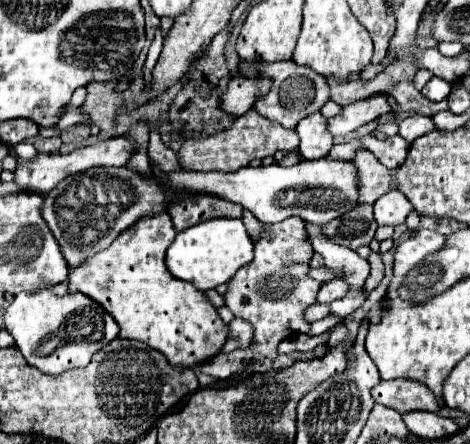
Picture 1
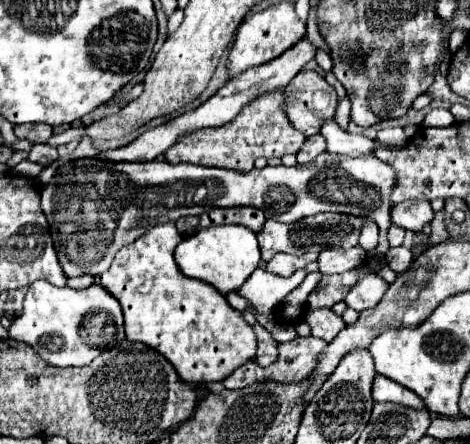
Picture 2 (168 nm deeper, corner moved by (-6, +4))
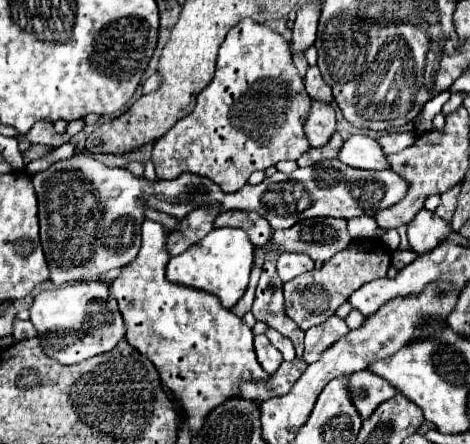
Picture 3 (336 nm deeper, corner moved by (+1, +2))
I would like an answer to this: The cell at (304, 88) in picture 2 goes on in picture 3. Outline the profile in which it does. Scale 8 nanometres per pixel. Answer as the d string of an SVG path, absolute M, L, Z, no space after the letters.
M313 101L309 119L305 123L305 135L311 147L323 147L331 135L337 131L337 117L329 103Z

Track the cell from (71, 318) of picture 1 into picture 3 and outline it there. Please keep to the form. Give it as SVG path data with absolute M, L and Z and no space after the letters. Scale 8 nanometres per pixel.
M81 281L41 291L29 311L41 347L51 359L63 365L81 363L99 353L107 353L125 335L125 321L117 309L117 301L111 297L109 285L101 281Z

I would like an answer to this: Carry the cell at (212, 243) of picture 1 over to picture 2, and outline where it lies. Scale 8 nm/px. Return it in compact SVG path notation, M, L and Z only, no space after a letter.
M216 225L208 229L198 229L196 233L184 237L174 251L174 259L184 275L206 281L214 285L222 295L226 295L230 291L238 291L248 275L260 265L260 249L256 233L252 233L248 227Z

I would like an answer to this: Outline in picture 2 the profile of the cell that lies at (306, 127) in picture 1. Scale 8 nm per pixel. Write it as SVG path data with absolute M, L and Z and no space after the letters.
M334 119L324 121L324 127L320 127L320 135L326 139L326 151L338 153L346 157L360 157L374 151L374 143L368 137L362 135L350 135L338 127Z

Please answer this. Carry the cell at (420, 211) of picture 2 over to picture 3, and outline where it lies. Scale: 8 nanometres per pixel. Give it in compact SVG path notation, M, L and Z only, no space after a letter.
M421 209L417 217L409 223L409 245L417 255L423 255L427 251L433 251L437 245L447 241L447 237L453 233L451 223L437 217L433 211Z

